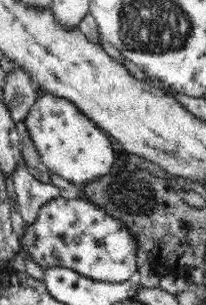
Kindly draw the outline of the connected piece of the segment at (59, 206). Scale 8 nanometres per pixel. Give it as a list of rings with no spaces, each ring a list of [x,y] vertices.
[[[67,196],[55,197],[39,209],[39,215],[33,225],[26,225],[23,237],[19,239],[31,255],[34,262],[44,269],[49,266],[61,266],[73,269],[82,276],[97,281],[122,282],[137,278],[137,243],[132,241],[128,228],[114,217],[107,215],[90,201]]]

